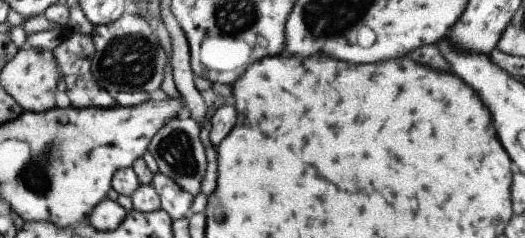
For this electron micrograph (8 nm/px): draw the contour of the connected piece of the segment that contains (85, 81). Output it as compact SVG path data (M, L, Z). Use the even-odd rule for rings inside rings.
M68 33L67 37L51 50L51 53L56 62L57 69L61 70L63 74L70 107L110 108L118 105L117 101L111 97L111 93L100 88L92 78L90 60L94 57L94 45L90 34Z

